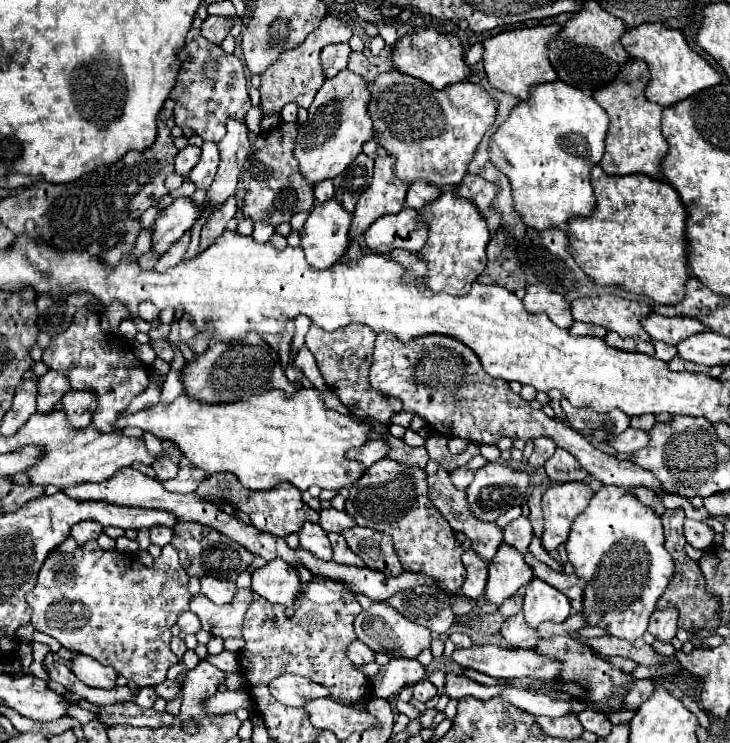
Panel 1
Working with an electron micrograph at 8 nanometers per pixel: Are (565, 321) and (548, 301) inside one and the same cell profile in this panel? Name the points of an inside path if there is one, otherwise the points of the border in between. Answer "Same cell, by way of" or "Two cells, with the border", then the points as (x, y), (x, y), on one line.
Same cell, by way of (552, 315)

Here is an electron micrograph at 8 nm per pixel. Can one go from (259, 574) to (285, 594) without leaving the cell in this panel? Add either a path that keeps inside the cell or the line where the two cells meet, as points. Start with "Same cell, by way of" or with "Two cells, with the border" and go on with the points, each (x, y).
Same cell, by way of (268, 590)

